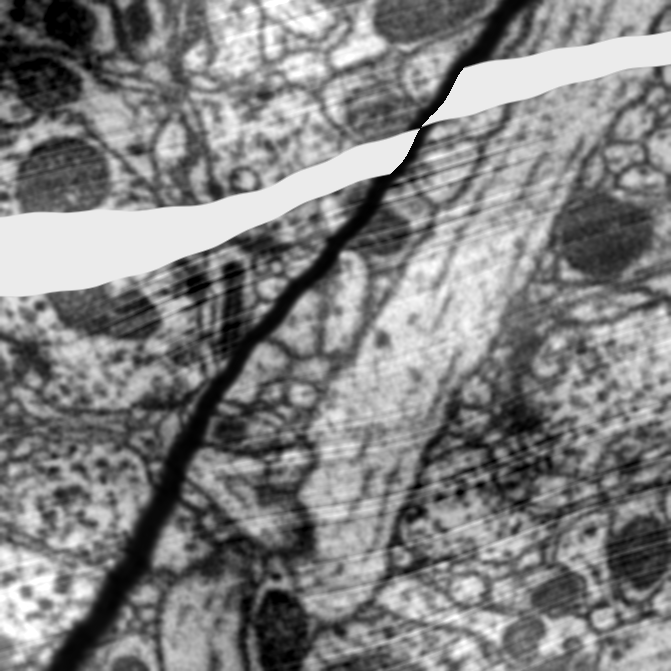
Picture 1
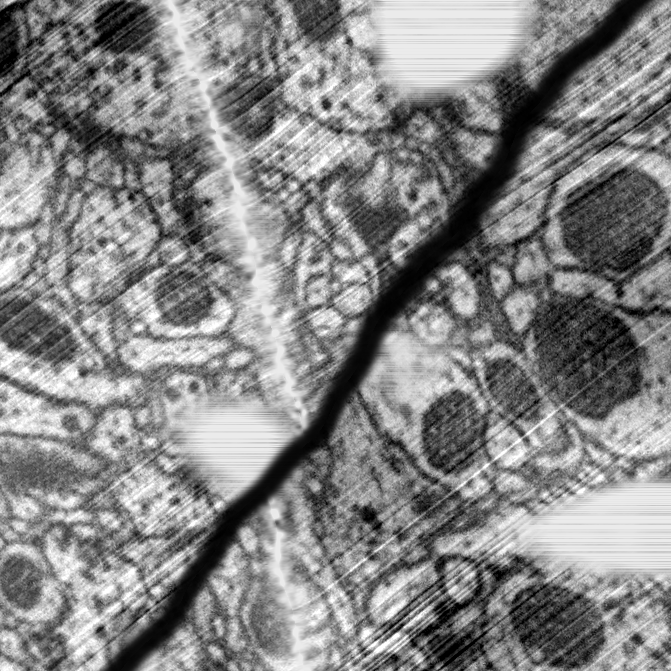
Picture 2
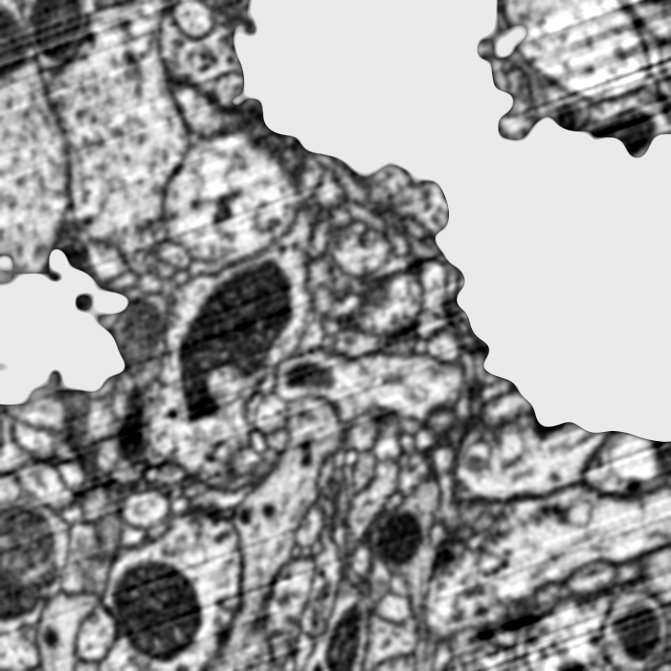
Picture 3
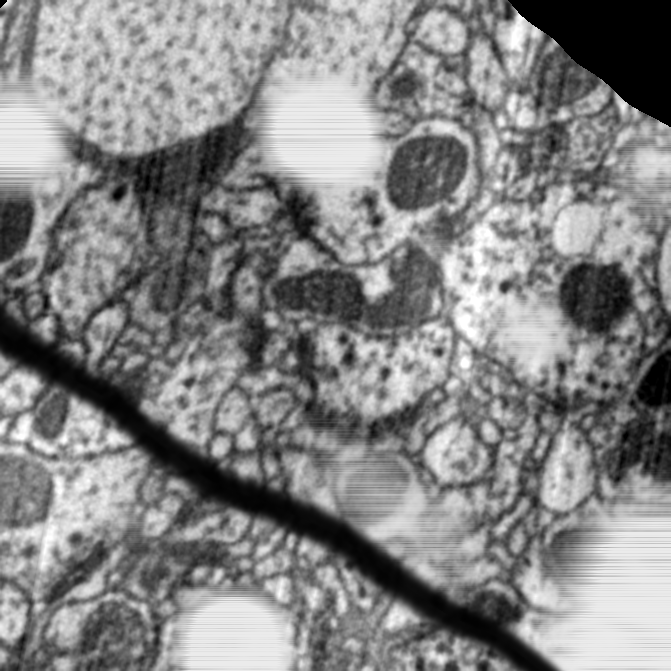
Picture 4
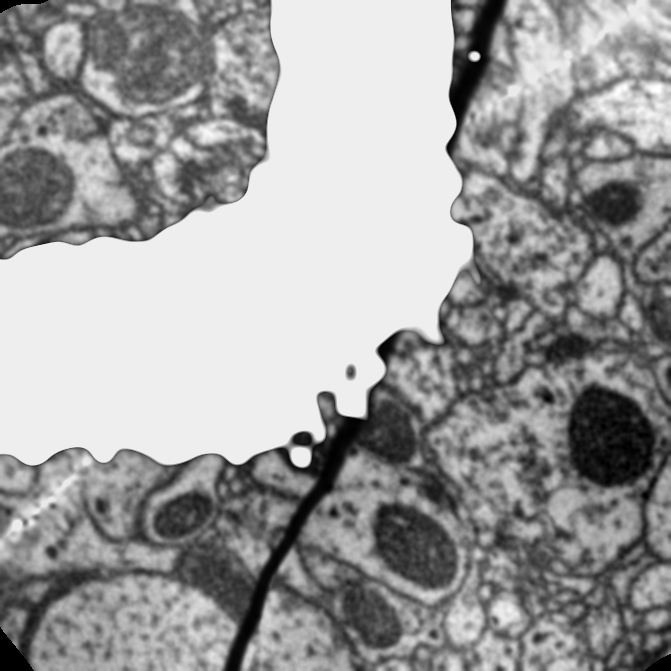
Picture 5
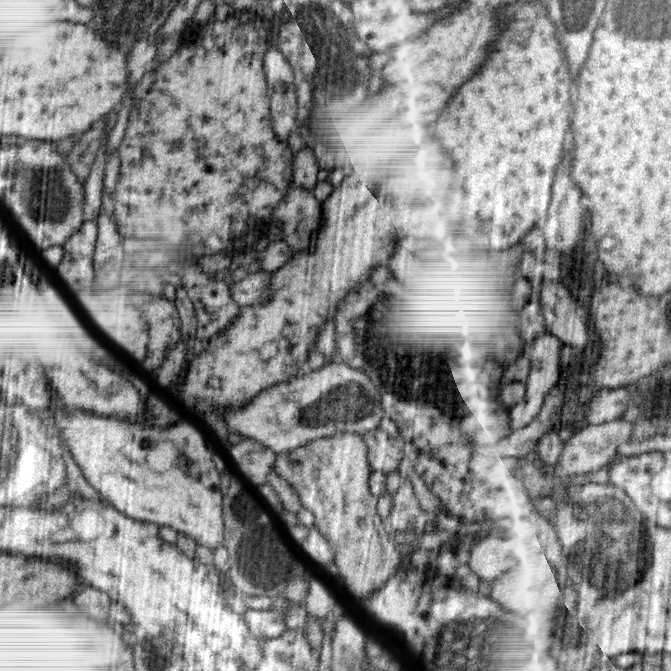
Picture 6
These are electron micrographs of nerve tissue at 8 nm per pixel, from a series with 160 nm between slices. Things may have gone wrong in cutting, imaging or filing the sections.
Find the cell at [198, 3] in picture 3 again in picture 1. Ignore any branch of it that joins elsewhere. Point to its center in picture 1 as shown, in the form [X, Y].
[634, 123]

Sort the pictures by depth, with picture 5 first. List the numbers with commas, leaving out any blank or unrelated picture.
5, 4, 2, 3, 6, 1

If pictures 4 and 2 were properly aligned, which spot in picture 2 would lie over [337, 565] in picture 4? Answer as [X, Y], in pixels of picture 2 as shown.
[173, 462]

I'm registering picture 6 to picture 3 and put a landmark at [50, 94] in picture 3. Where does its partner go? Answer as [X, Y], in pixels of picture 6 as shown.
[583, 66]

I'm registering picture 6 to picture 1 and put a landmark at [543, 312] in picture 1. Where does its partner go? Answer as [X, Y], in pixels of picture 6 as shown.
[286, 196]

